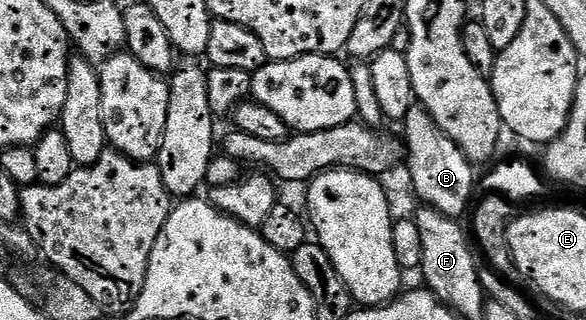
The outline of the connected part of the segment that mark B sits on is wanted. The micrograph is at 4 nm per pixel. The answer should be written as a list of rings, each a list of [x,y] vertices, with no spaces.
[[[415,105],[408,109],[404,126],[406,126],[404,167],[405,170],[410,170],[410,179],[414,182],[415,193],[422,198],[421,202],[425,206],[435,207],[436,210],[444,213],[450,219],[462,217],[466,211],[466,206],[468,206],[468,211],[475,198],[475,164],[459,149],[456,141],[452,141],[452,137],[448,137],[448,133],[444,133],[440,129],[440,125],[436,125],[434,118],[422,106]]]

